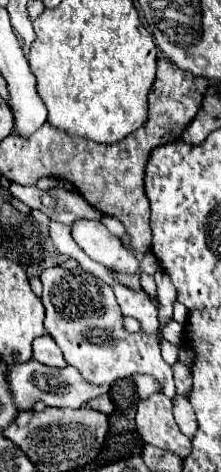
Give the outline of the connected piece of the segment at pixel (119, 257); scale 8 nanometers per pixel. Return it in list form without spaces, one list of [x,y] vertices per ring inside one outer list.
[[[76,221],[72,225],[72,235],[74,241],[84,249],[84,253],[104,267],[126,275],[140,273],[140,261],[136,259],[136,255],[126,249],[120,239],[112,237],[104,223]]]

